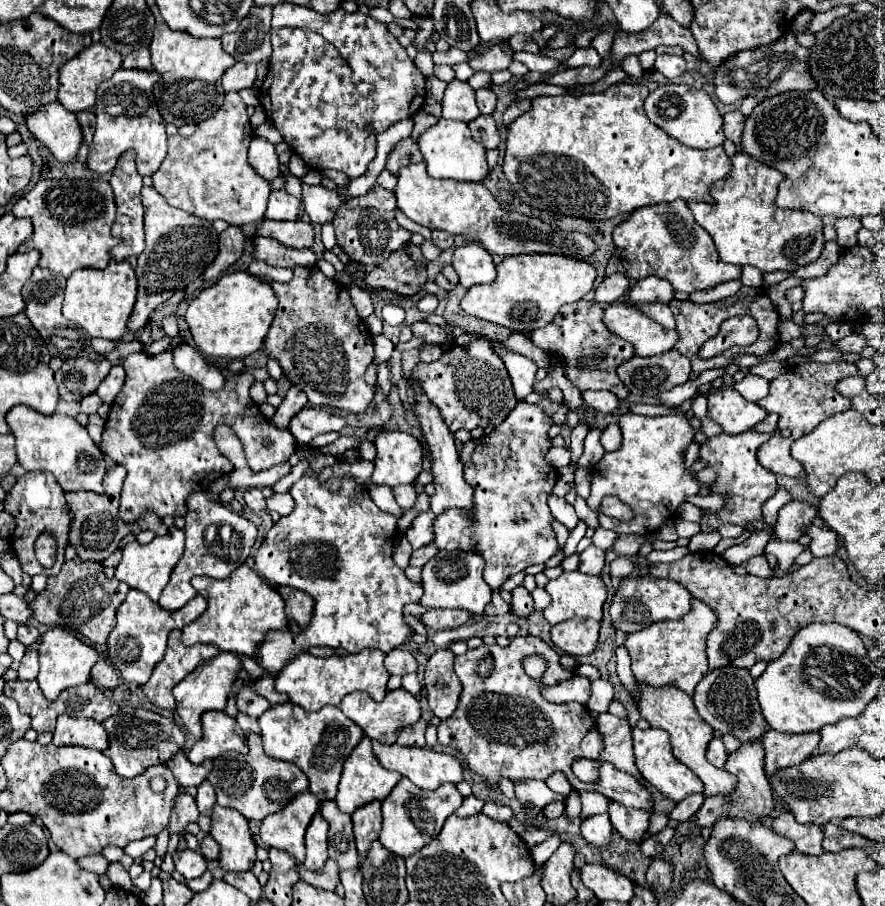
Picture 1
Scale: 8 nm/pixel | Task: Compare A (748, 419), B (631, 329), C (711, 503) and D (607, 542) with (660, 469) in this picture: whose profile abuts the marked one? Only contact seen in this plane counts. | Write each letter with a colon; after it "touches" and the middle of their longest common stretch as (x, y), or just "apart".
A: apart
B: apart
C: touches (690, 495)
D: touches (609, 529)

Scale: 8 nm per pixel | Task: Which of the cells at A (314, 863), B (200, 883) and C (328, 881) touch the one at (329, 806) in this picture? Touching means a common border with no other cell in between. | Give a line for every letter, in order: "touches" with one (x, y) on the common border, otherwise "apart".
A: touches (327, 833)
B: apart
C: touches (337, 862)

